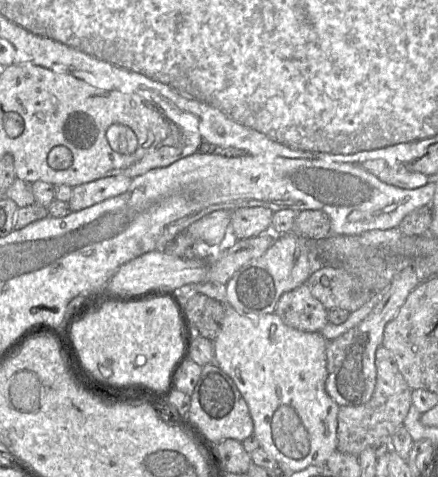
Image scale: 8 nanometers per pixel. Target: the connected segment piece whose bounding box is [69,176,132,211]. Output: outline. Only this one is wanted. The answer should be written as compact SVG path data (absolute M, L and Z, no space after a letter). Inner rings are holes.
M109 176L86 182L72 188L69 205L72 211L79 211L128 190L132 178Z

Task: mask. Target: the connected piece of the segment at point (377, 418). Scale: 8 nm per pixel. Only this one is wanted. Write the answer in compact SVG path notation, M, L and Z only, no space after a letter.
M384 346L375 352L376 384L371 399L359 406L339 406L337 450L358 456L382 437L390 437L402 425L412 405L411 393L393 354Z

